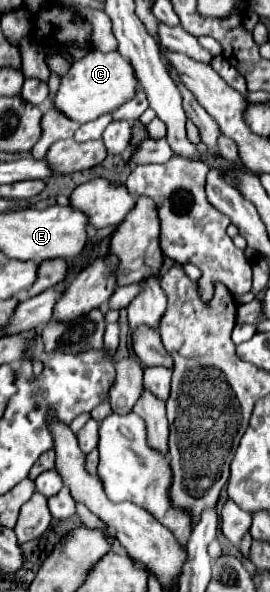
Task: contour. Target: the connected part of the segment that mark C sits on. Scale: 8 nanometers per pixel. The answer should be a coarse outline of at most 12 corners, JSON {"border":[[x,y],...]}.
{"border":[[93,50],[61,78],[53,106],[85,124],[139,82],[119,52]]}

